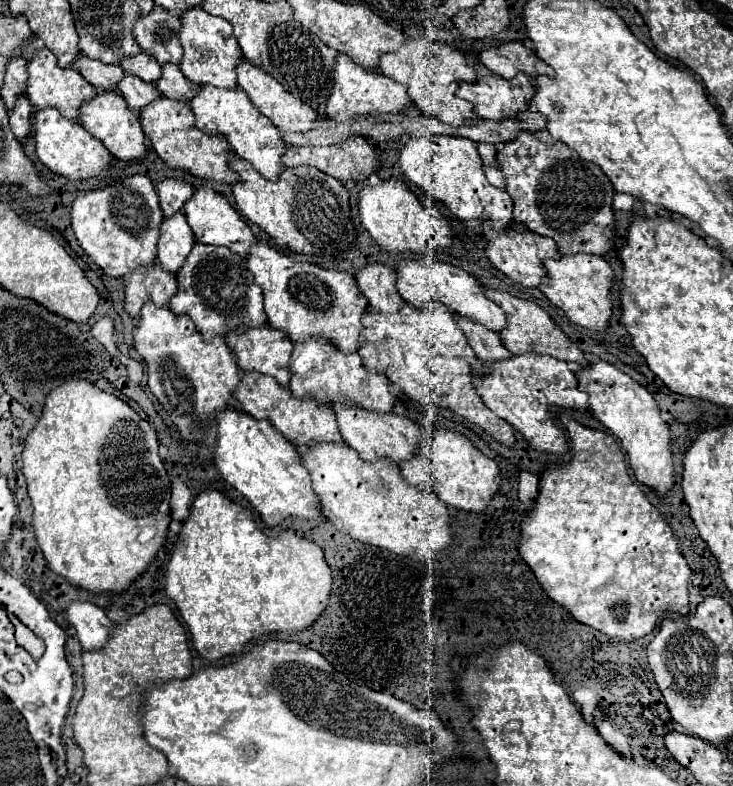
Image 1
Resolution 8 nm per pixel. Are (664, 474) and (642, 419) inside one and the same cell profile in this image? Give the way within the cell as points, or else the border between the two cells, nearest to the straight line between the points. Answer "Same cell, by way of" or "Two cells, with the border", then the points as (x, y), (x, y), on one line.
Same cell, by way of (648, 462)

